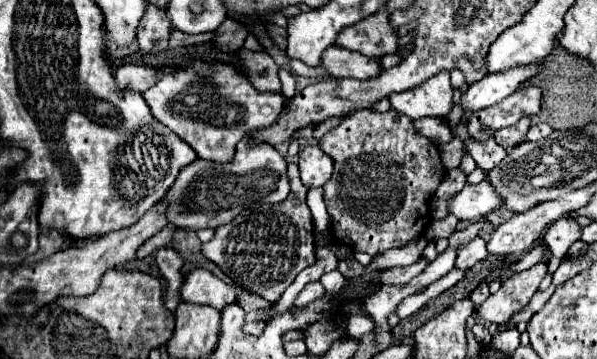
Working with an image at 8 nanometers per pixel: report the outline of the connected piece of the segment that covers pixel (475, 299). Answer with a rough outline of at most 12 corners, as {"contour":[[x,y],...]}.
{"contour":[[485,283],[471,293],[475,311],[489,297],[489,287]]}

